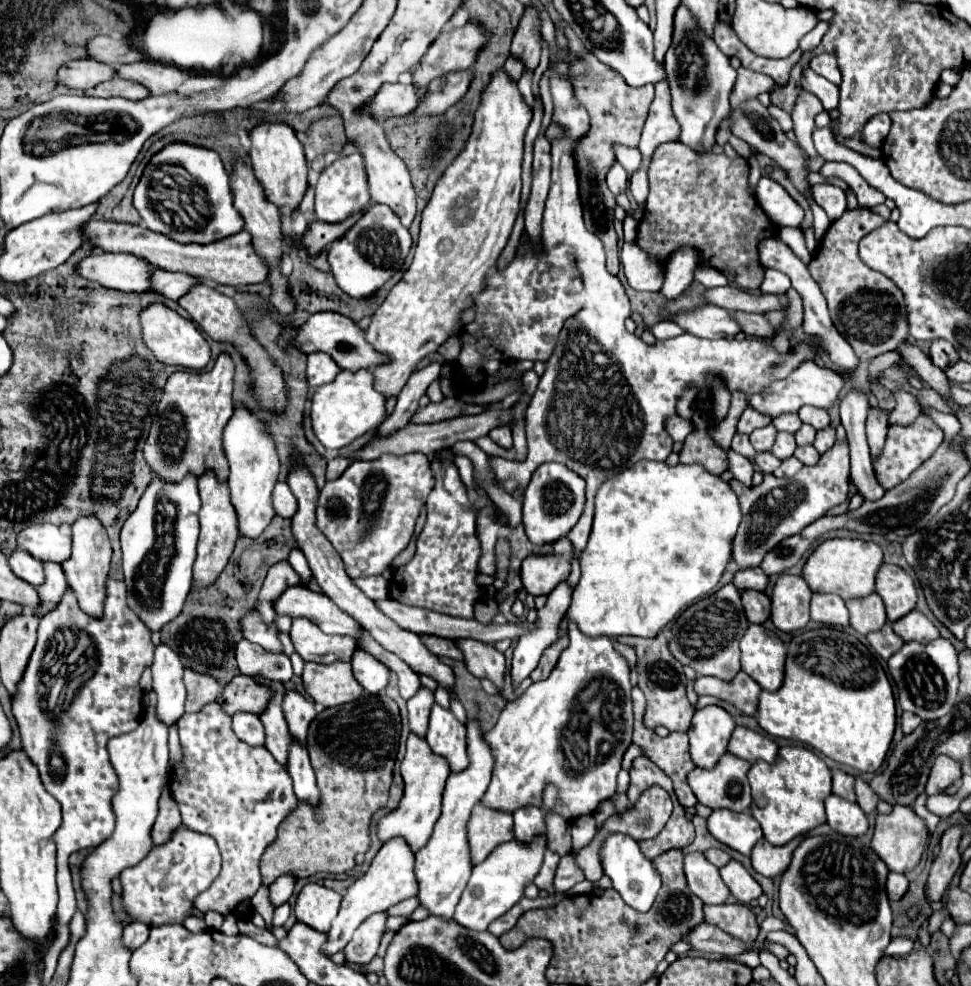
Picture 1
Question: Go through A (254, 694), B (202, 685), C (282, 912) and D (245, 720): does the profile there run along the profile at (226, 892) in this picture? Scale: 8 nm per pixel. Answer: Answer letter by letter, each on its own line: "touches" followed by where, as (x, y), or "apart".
A: touches (223, 710)
B: touches (201, 708)
C: apart
D: touches (241, 738)

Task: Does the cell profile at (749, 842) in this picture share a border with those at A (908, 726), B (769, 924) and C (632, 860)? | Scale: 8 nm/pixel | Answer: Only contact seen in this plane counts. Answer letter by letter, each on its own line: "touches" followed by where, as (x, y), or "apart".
A: apart
B: apart
C: apart

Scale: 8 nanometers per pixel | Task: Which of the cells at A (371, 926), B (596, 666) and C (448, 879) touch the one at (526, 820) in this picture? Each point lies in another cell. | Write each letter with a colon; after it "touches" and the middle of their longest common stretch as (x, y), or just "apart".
A: apart
B: touches (526, 805)
C: apart

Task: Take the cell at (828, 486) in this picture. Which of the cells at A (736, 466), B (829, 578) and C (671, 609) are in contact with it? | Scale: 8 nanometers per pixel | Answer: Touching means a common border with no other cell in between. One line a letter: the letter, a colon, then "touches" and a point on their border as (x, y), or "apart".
A: touches (742, 481)
B: apart
C: touches (740, 514)

